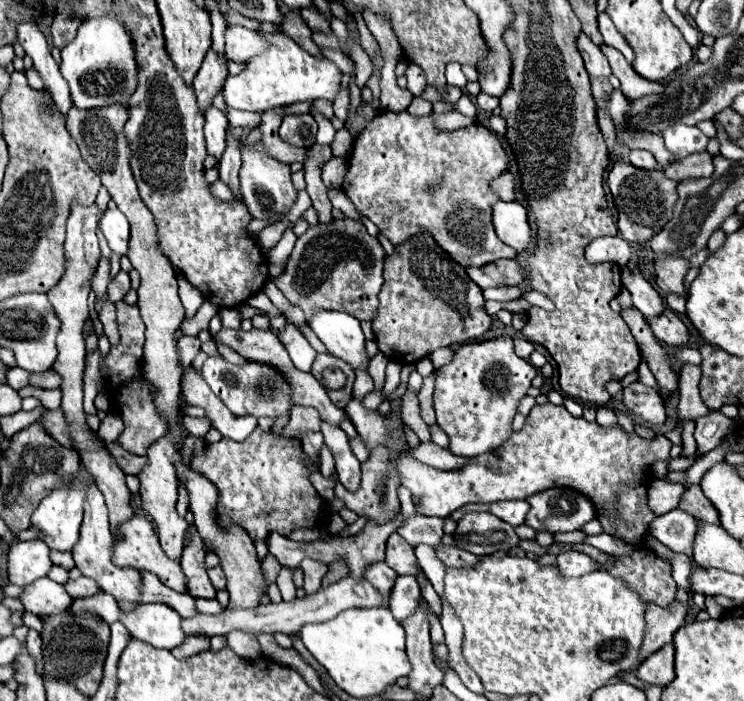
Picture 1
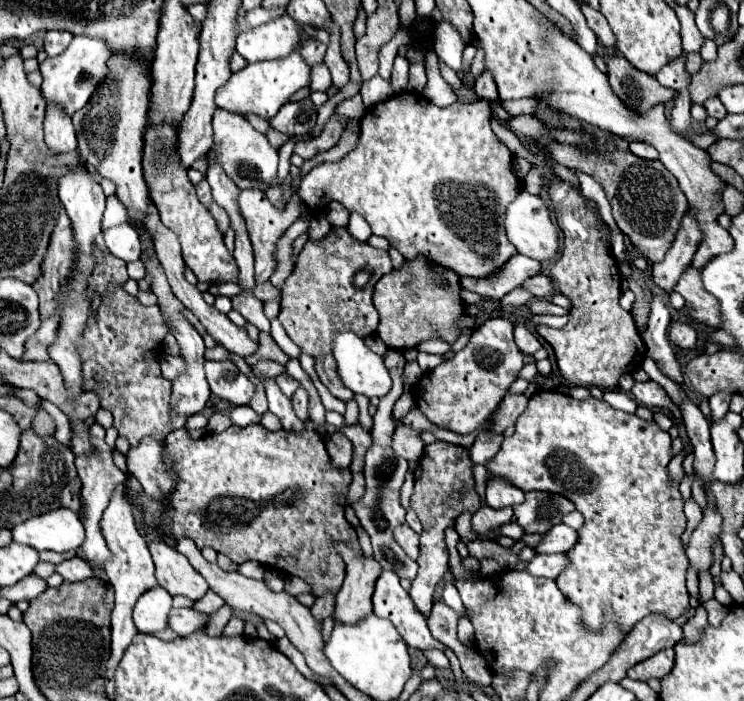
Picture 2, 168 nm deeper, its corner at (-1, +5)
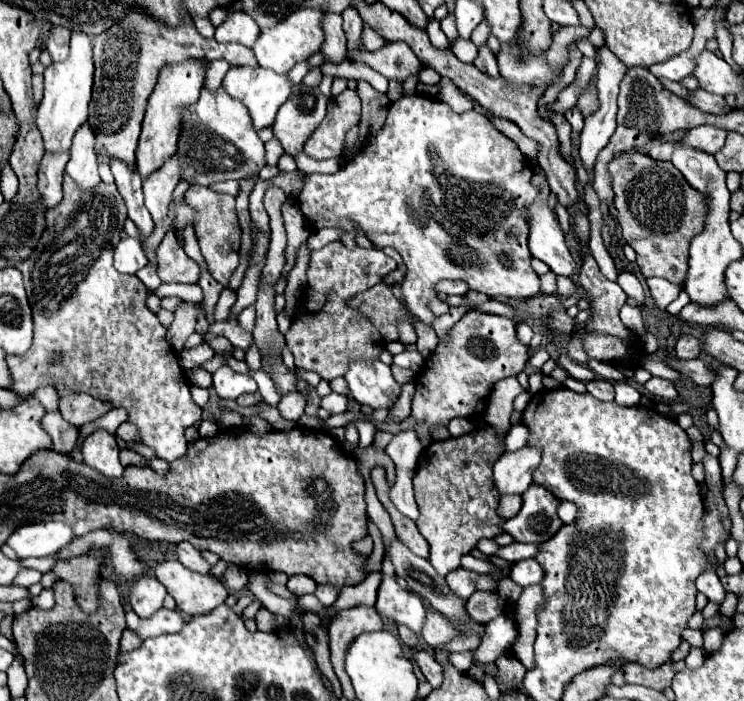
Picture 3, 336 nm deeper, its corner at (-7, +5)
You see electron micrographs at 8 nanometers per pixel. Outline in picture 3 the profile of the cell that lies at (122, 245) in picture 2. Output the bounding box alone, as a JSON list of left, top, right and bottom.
[115,238,147,274]

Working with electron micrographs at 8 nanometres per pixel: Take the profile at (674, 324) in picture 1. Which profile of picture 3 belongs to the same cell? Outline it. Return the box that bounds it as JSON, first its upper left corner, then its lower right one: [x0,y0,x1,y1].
[675,334,703,360]

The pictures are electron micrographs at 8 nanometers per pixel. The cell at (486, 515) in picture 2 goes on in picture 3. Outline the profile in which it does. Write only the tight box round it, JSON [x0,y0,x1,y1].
[497,496,521,518]

